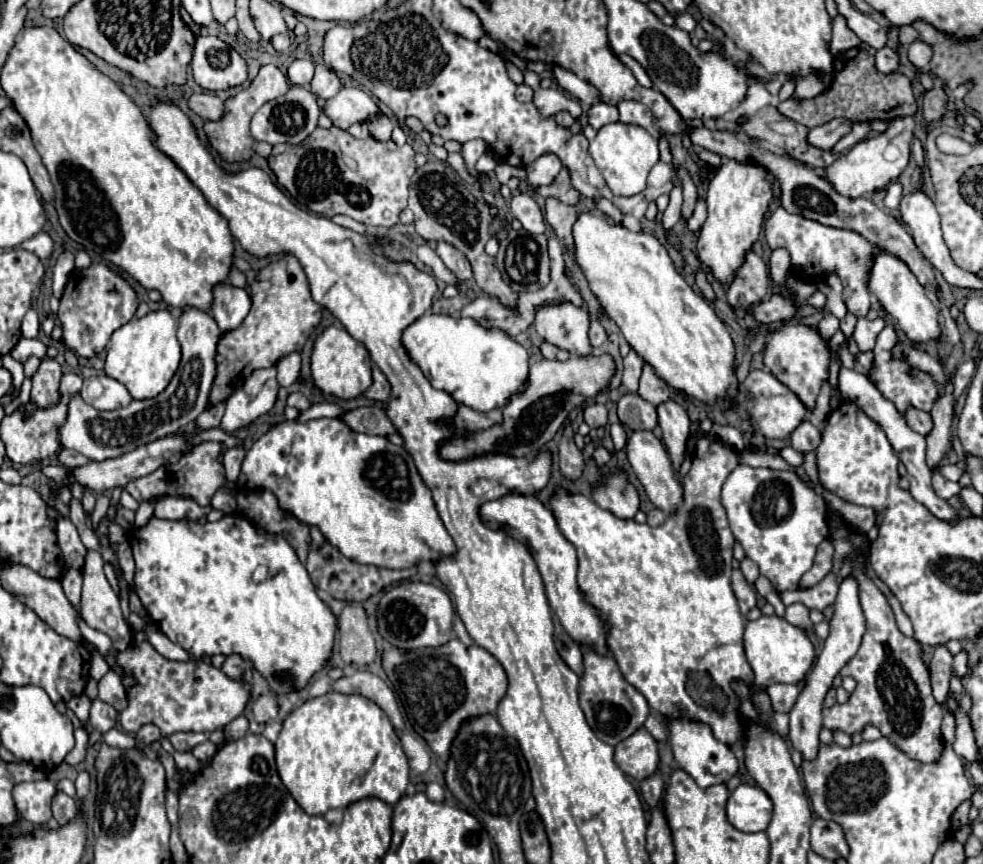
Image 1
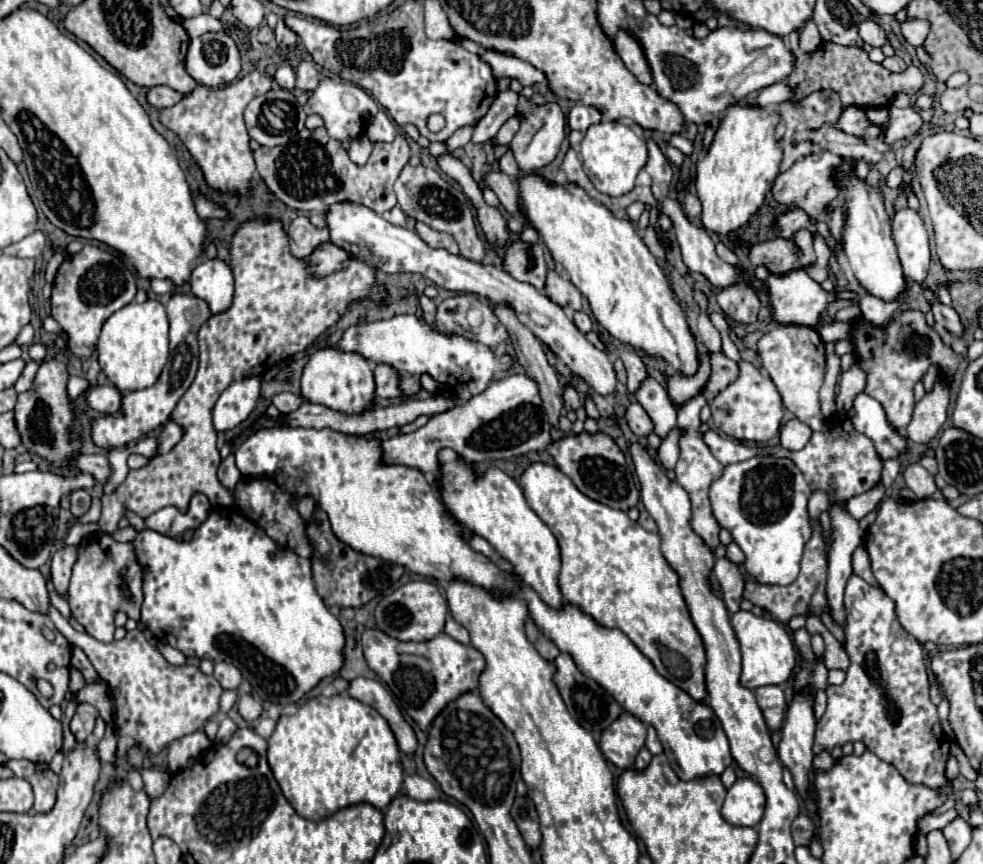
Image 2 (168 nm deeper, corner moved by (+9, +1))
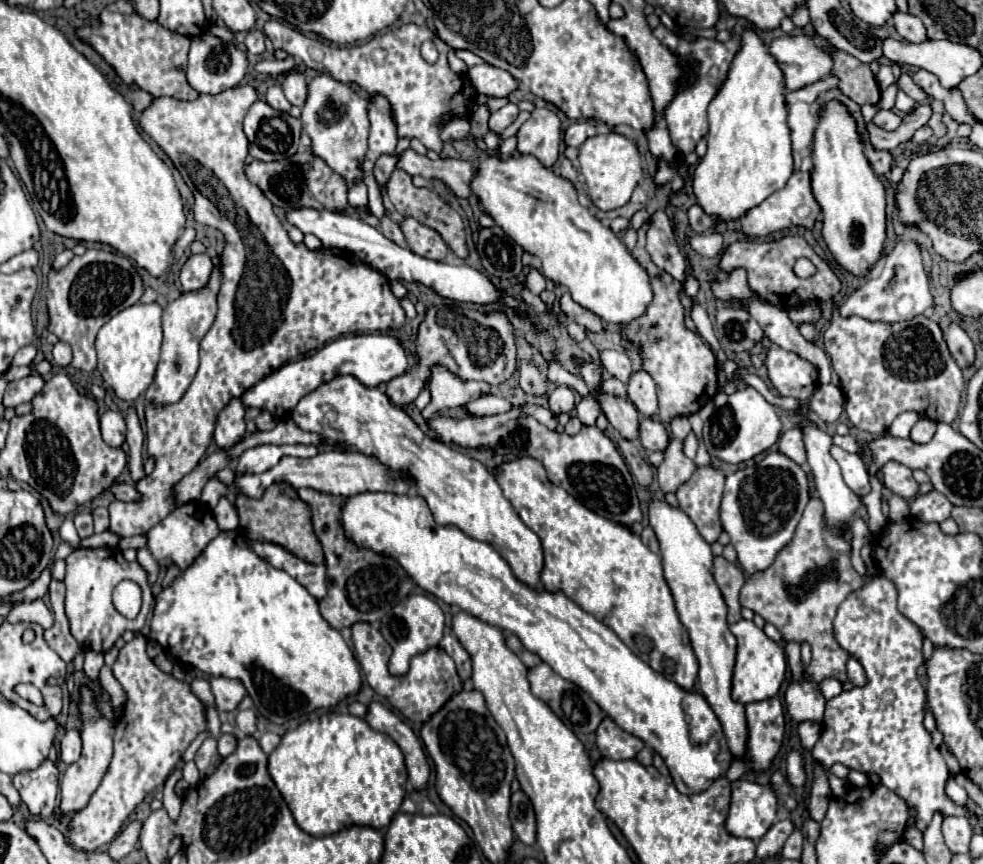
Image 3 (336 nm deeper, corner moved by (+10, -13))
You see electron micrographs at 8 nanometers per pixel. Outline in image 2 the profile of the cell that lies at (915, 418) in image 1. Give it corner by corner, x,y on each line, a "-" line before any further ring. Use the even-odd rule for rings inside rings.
902,310
894,316
886,326
874,328
866,320
852,322
852,348
856,362
866,372
866,388
864,394
878,400
886,412
890,426
902,430
912,420
914,410
914,396
912,388
918,380
924,378
930,366
940,370
940,376
950,382
952,374
958,370
958,354
946,346
940,334
926,324
926,316
920,310
-
874,364
878,370
874,370

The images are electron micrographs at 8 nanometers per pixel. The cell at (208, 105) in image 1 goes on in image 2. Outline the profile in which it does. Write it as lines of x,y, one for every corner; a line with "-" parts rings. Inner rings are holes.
152,86
152,88
148,88
148,94
146,94
146,100
148,100
154,108
174,106
180,98
182,98
182,94
176,92
176,90
170,90
168,86

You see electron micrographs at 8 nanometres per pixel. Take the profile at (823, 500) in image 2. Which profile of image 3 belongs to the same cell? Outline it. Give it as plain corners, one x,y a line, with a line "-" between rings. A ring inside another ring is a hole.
813,496
803,512
791,544
779,552
775,564
765,572
757,572
747,578
741,590
741,606
763,616
765,622
771,622
781,632
783,640
811,644
813,658
805,670
805,678
837,678
845,682
845,662
849,654
835,642
833,618
839,604
853,590
863,586
861,576
857,574
855,580
855,574
847,538
827,528
823,518
823,502

